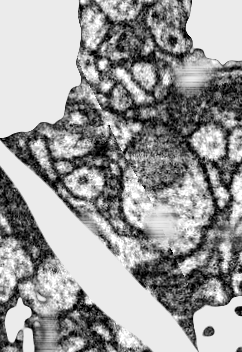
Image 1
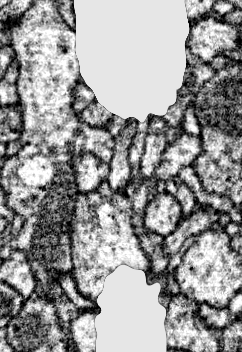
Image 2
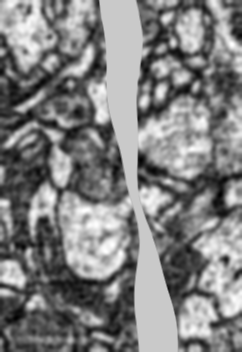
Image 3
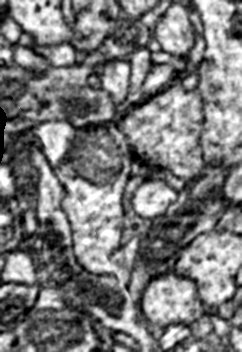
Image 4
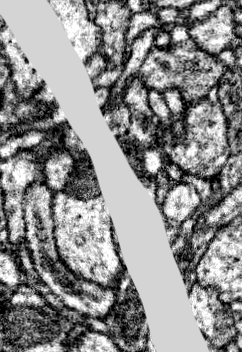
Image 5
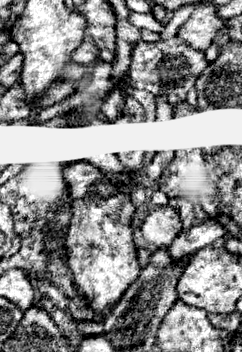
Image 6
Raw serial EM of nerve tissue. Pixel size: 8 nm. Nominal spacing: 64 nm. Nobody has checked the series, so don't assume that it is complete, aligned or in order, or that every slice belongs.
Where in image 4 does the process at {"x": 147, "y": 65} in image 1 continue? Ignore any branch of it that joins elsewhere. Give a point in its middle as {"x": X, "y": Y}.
{"x": 116, "y": 79}

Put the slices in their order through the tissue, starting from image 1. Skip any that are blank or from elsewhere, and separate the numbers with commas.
1, 4, 3, 5, 6, 2

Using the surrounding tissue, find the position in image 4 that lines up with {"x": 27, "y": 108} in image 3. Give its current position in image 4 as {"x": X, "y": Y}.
{"x": 37, "y": 108}

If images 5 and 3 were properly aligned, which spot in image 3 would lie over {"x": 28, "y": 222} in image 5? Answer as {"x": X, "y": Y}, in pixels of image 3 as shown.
{"x": 35, "y": 231}

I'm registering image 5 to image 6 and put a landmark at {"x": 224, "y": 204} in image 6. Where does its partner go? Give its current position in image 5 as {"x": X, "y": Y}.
{"x": 240, "y": 181}

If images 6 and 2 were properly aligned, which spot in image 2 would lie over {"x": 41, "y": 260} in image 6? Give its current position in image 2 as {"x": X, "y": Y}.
{"x": 42, "y": 245}

